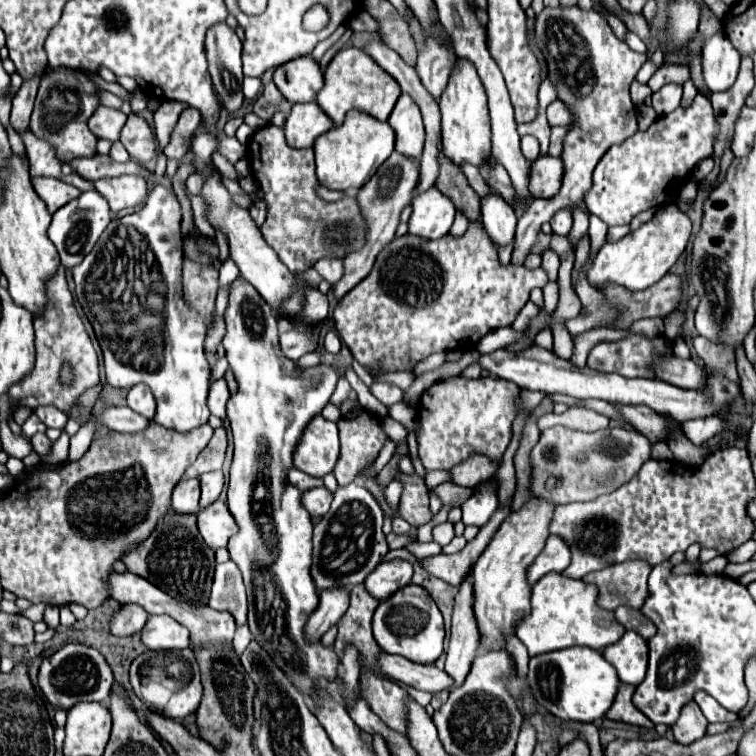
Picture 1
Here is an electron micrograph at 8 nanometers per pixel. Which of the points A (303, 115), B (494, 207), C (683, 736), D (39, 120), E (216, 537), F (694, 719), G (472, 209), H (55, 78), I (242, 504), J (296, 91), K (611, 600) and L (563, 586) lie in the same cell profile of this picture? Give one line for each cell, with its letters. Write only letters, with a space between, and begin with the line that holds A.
A
B
C F
D H
E
G
I
J
K
L

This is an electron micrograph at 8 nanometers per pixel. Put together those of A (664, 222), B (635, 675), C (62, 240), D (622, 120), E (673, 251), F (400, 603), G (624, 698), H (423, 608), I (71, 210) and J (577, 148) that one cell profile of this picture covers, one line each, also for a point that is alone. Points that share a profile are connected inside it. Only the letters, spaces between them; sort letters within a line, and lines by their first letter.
A E
B
C I
D J
F H
G

